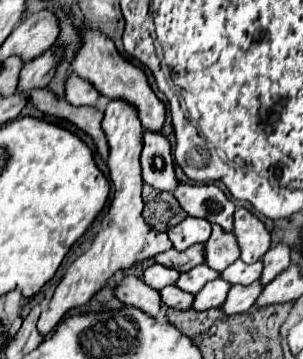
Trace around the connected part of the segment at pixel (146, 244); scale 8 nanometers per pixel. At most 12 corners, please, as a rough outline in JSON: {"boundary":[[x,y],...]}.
{"boundary":[[110,99],[102,127],[114,183],[90,249],[38,319],[46,337],[116,271],[172,249],[142,219],[136,107]]}

